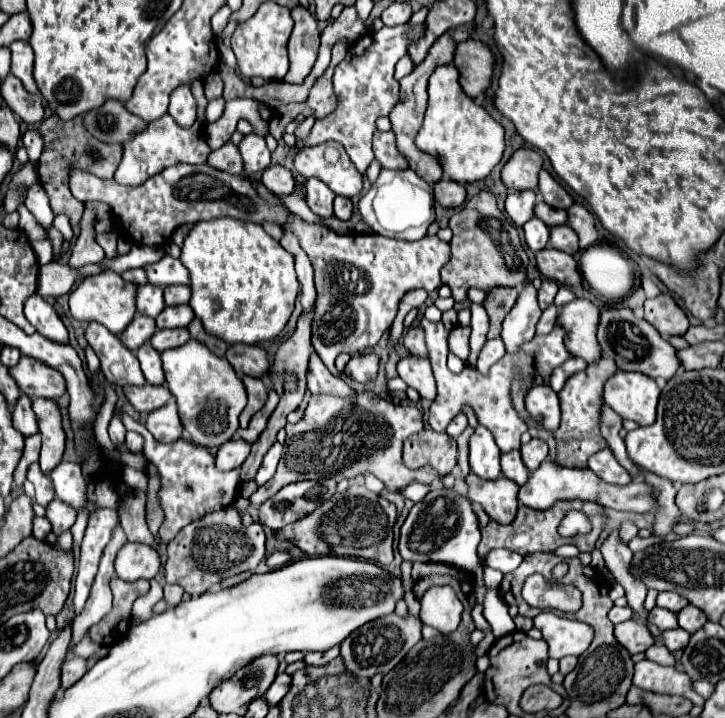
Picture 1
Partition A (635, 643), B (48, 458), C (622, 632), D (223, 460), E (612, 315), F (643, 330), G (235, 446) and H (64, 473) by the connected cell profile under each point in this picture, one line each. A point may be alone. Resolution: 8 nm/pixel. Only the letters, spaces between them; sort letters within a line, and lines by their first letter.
A C
B
D G
E F
H

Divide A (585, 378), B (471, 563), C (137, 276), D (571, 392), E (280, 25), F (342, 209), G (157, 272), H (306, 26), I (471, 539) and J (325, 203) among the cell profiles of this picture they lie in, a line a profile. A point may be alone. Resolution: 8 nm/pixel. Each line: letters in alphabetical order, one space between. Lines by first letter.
A D
B I
C
E
F
G
H
J

